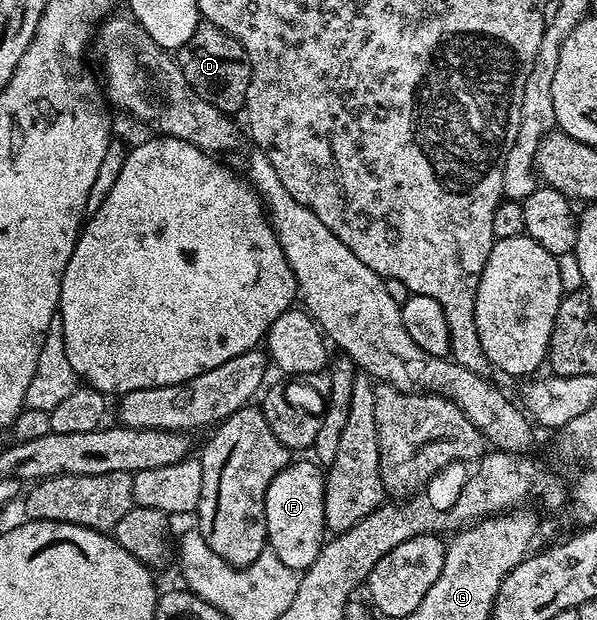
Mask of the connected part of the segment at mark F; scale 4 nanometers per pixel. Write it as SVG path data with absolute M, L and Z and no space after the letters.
M299 457L288 463L269 485L265 493L265 525L267 547L296 573L307 570L323 548L325 524L323 521L323 489L325 471L318 462Z

